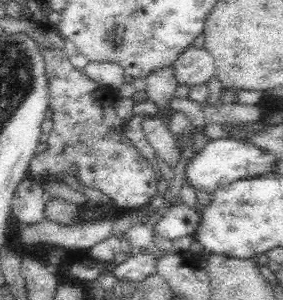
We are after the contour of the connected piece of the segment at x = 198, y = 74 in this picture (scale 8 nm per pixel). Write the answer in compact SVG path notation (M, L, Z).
M189 45L184 52L180 52L172 67L176 80L179 82L179 84L185 84L189 88L200 85L204 86L204 84L206 84L206 82L208 82L208 80L215 75L214 59L204 47L196 48L193 45Z

